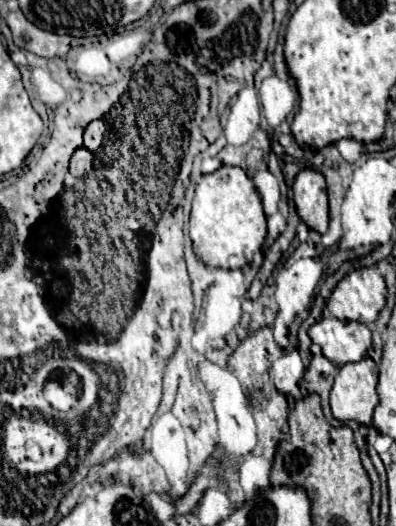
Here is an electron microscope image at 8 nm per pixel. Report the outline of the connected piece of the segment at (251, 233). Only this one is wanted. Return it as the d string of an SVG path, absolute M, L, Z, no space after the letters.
M222 165L214 173L202 177L196 185L190 215L190 239L200 261L212 267L238 269L252 261L266 237L266 215L254 181L242 167Z

